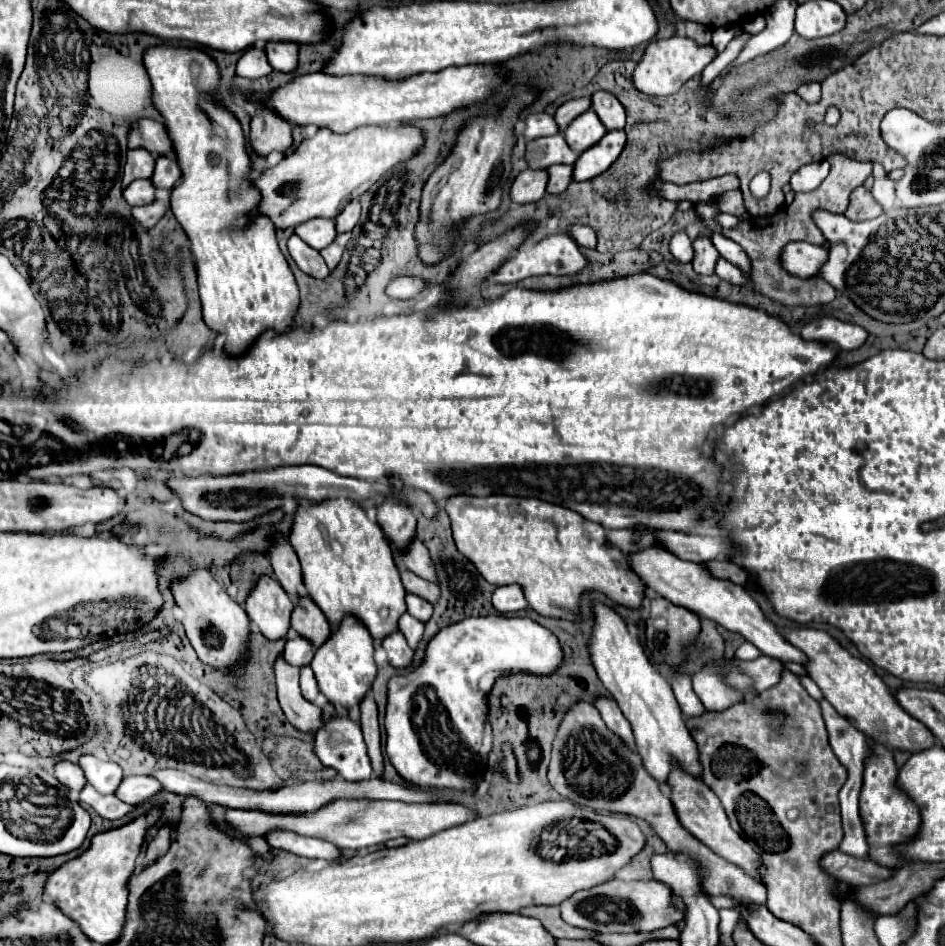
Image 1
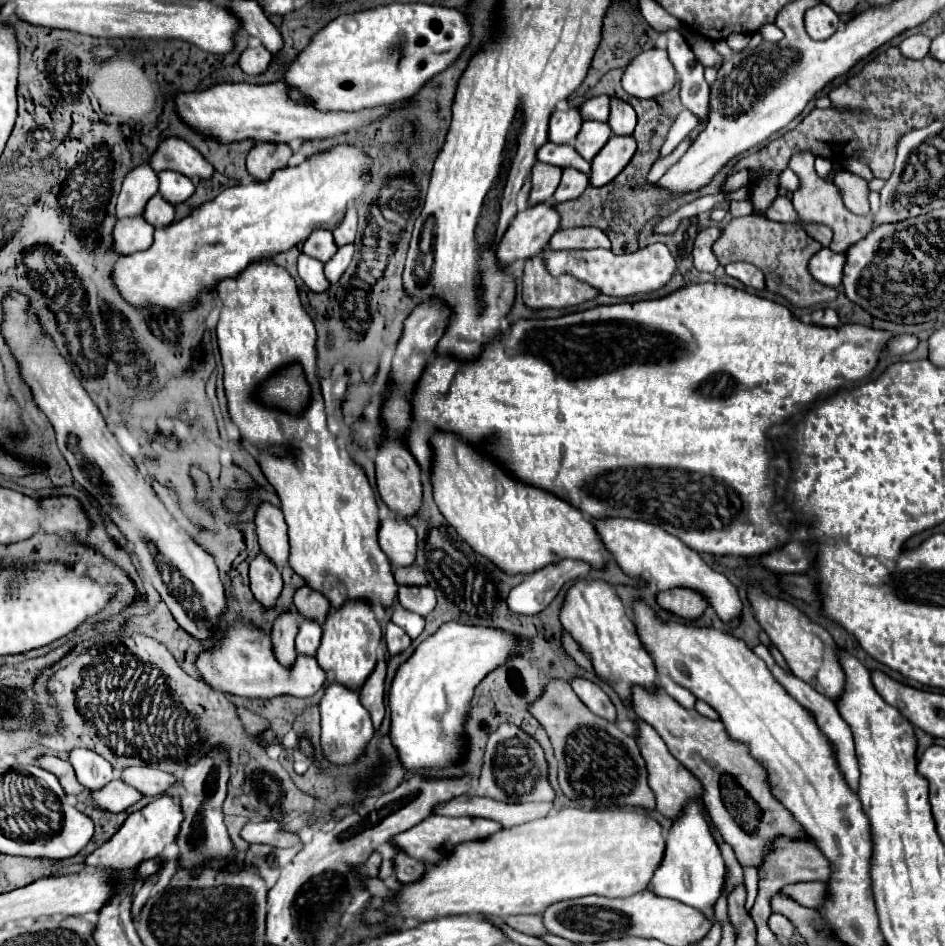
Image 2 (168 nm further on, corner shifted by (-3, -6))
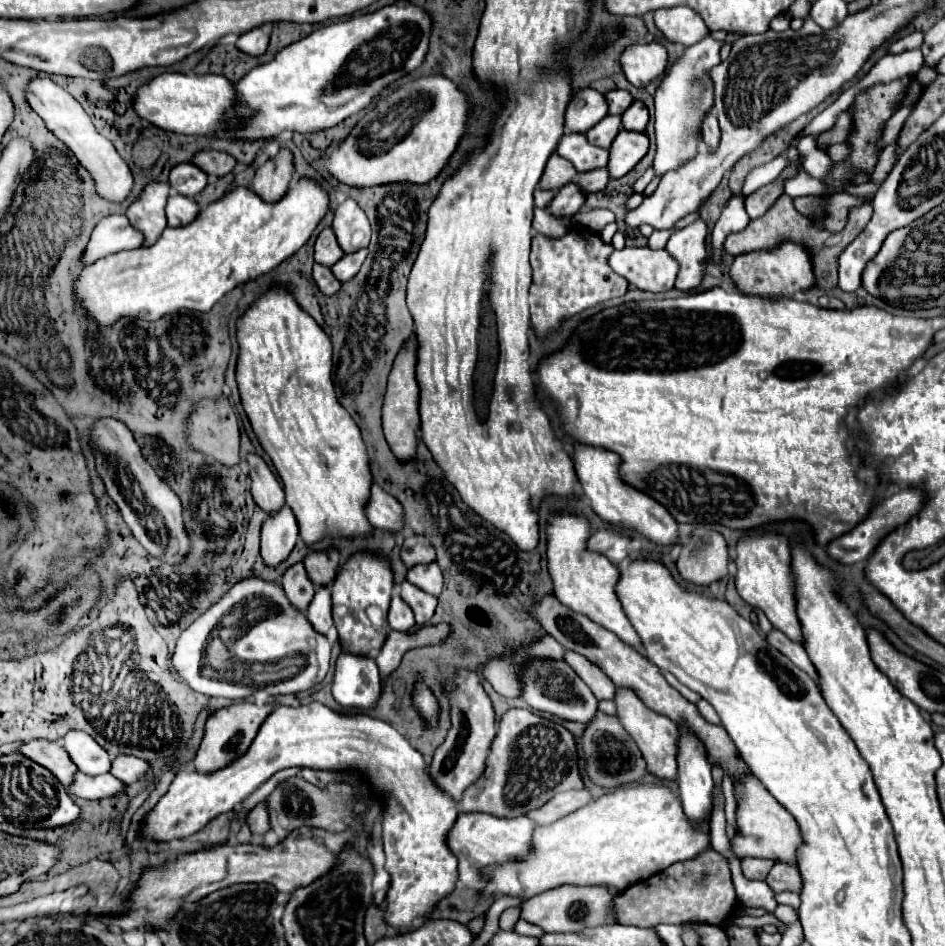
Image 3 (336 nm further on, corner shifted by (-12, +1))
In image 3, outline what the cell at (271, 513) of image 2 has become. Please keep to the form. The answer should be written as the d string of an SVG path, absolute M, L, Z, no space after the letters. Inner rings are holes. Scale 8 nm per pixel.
M247 454L247 462L251 468L249 478L251 478L251 494L255 502L267 514L277 512L285 504L285 492L277 482L275 474L259 454Z

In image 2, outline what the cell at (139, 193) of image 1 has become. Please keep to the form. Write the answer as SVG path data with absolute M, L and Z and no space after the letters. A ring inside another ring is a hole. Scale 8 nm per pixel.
M156 195L152 197L152 201L148 201L144 209L144 219L154 227L166 227L174 221L174 207L160 195Z

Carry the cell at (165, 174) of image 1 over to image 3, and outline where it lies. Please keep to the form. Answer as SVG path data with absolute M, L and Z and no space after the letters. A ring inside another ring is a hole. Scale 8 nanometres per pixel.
M191 162L177 164L171 170L169 184L171 184L173 192L179 192L183 196L193 198L207 186L207 174L203 170L199 170L197 166L193 166Z

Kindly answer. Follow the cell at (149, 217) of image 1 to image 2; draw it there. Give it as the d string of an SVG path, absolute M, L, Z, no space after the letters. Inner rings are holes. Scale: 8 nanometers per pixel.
M124 217L118 219L114 231L112 231L114 243L112 249L124 255L144 251L154 241L154 227L148 225L142 217Z

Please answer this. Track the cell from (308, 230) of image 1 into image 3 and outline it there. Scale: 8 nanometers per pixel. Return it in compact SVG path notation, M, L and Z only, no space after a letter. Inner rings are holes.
M323 228L315 242L315 262L323 266L333 266L337 260L341 260L343 250L337 244L337 238L331 228Z

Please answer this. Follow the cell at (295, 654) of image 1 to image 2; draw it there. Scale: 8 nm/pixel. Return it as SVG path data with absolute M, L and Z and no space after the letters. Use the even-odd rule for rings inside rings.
M304 619L296 635L296 653L306 653L308 657L314 657L316 649L320 647L320 637L322 637L322 627L316 621Z

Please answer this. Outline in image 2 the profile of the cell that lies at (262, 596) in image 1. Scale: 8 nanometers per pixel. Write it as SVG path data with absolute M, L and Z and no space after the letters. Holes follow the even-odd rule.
M258 555L250 563L250 589L264 609L276 607L282 593L282 577L280 569L264 555Z

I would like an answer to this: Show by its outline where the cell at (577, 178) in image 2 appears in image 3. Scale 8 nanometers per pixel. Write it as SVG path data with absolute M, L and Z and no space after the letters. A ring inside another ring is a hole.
M601 168L601 170L593 170L593 172L587 172L587 174L581 174L577 184L585 192L599 192L609 184L609 180L611 180L611 176L609 176L607 168Z

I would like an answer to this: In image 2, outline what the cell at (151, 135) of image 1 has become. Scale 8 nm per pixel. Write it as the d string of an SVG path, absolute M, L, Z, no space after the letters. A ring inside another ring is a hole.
M180 137L162 139L150 159L150 167L156 173L162 169L170 169L170 171L178 171L186 177L196 175L200 179L206 179L214 173L214 167Z

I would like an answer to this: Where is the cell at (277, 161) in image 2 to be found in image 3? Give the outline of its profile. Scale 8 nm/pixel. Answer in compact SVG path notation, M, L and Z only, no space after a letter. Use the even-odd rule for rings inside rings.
M281 150L275 158L267 160L263 166L257 168L257 172L253 176L253 192L257 196L261 196L263 202L277 202L277 200L281 200L281 196L287 194L291 180L293 180L293 156L289 150Z

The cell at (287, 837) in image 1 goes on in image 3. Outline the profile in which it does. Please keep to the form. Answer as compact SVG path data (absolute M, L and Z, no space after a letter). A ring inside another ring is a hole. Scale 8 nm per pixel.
M265 801L259 802L253 808L253 812L249 814L249 818L247 818L247 824L249 824L253 834L261 834L263 836L263 834L267 834L271 830L269 828L268 810L265 809L265 806Z

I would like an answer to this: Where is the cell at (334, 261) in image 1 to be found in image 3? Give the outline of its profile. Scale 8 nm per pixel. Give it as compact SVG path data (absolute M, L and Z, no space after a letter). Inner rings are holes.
M365 248L359 250L359 252L353 252L353 254L345 254L337 264L331 266L331 272L335 274L335 278L339 282L347 282L349 278L353 278L359 272L365 256L367 256L367 250Z

